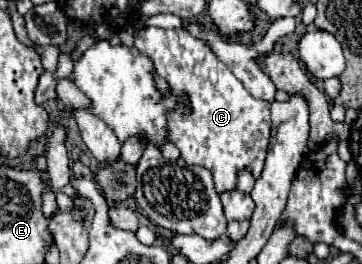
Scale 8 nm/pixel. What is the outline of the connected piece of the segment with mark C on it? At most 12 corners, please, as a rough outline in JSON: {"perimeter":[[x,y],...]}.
{"perimeter":[[186,28],[136,48],[190,112],[166,116],[182,160],[218,194],[258,178],[270,102]]}

